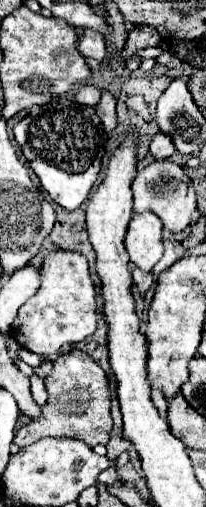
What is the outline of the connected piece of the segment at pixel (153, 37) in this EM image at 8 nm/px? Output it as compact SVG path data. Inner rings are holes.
M136 24L126 38L124 50L122 50L122 60L130 60L130 58L138 58L138 50L142 48L150 48L150 46L160 46L164 42L164 38L160 36L160 32L156 32L154 28L148 28L148 24Z

